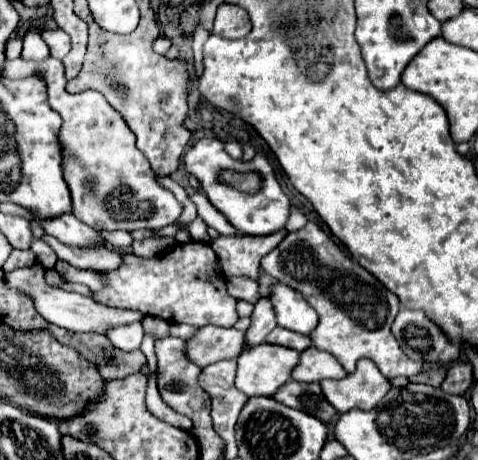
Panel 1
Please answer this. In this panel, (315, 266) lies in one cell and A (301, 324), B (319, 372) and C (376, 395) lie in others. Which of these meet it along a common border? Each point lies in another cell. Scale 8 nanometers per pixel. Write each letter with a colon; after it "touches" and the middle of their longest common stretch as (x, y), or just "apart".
A: touches (306, 300)
B: touches (332, 356)
C: touches (376, 366)

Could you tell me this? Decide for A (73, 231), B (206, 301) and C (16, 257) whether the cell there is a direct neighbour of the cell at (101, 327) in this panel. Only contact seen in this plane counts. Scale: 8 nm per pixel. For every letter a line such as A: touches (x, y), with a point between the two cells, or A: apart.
A: apart
B: touches (119, 307)
C: touches (21, 268)

